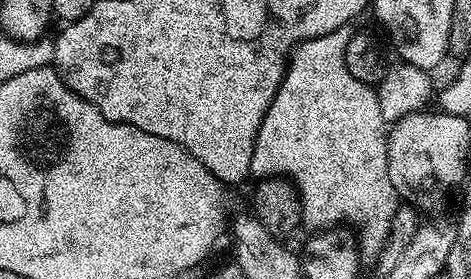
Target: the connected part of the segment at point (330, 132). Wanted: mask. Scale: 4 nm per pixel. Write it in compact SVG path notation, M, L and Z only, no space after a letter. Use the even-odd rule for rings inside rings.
M345 25L325 36L300 42L292 50L286 76L255 141L251 172L259 180L290 178L295 183L303 209L302 225L308 226L308 231L339 228L344 224L351 228L359 226L359 253L364 259L375 260L386 244L401 199L389 180L387 123L381 116L380 101L375 90L357 80L345 65L345 51L352 33L352 27Z

